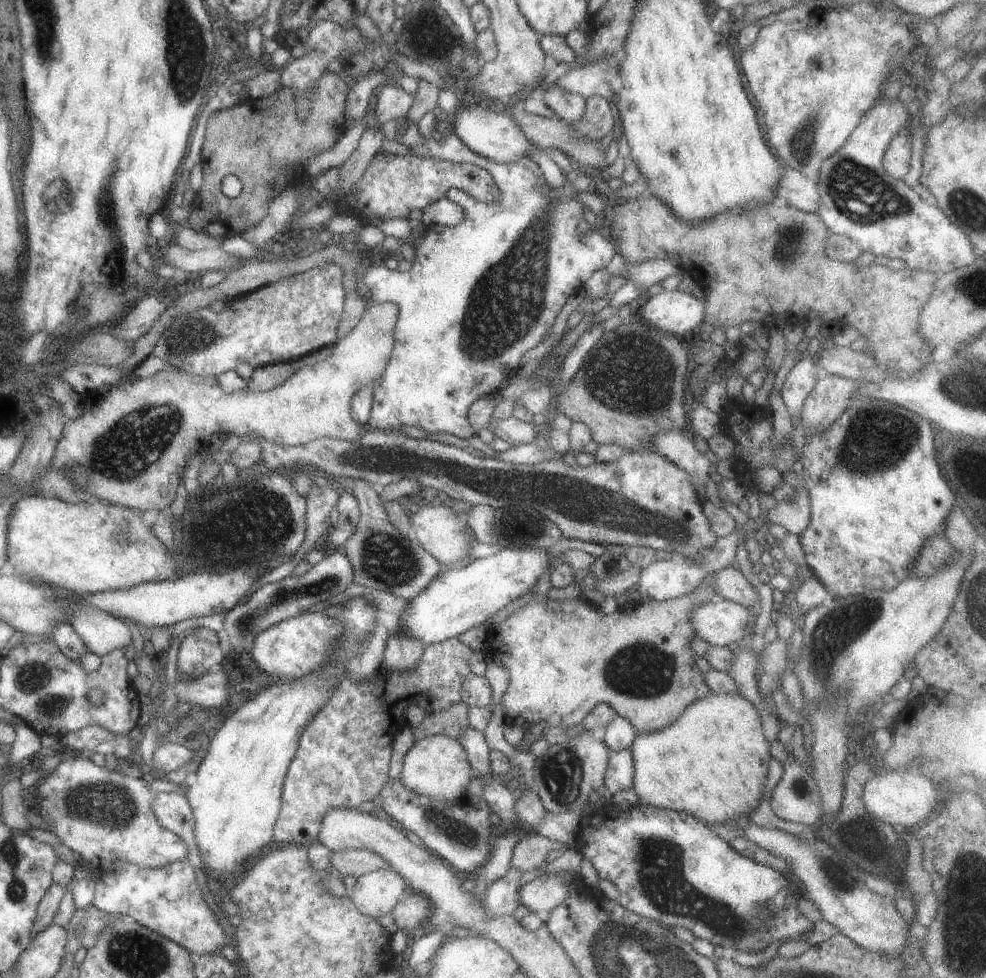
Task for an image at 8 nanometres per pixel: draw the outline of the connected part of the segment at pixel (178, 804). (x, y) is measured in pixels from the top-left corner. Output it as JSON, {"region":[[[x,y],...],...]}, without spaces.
{"region":[[[158,792],[152,800],[152,811],[162,827],[181,837],[189,852],[186,860],[197,868],[201,864],[201,856],[194,846],[192,837],[193,819],[187,799],[179,793]]]}

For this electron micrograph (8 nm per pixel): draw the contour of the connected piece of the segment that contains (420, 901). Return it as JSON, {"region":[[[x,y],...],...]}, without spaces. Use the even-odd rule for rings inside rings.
{"region":[[[421,893],[405,894],[390,910],[391,918],[401,932],[414,930],[423,924],[430,913],[430,902]]]}

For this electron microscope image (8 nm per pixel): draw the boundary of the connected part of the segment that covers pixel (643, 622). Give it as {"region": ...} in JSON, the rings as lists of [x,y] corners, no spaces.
{"region":[[[713,573],[707,574],[705,580],[701,580],[701,584],[685,594],[685,596],[679,596],[679,598],[673,598],[665,601],[655,601],[649,599],[649,602],[643,602],[643,604],[629,604],[629,610],[615,610],[611,614],[601,614],[594,611],[593,605],[586,602],[580,595],[573,598],[564,598],[564,599],[553,599],[546,598],[540,602],[533,603],[528,602],[523,604],[521,608],[515,610],[512,614],[509,614],[505,620],[500,622],[499,625],[495,628],[491,627],[491,632],[489,631],[488,637],[485,638],[484,646],[485,649],[490,652],[491,658],[495,662],[499,662],[501,666],[505,667],[507,674],[509,674],[509,680],[507,688],[503,692],[502,698],[500,699],[501,704],[503,705],[502,712],[505,716],[506,724],[519,724],[523,728],[524,732],[527,731],[527,728],[535,722],[547,723],[548,726],[542,727],[542,730],[551,726],[559,725],[568,729],[579,725],[581,720],[587,715],[587,712],[595,706],[595,704],[607,704],[618,716],[623,716],[625,720],[629,720],[629,724],[633,726],[633,729],[636,733],[639,732],[651,732],[651,730],[657,730],[657,728],[663,728],[667,724],[671,724],[687,704],[691,704],[693,700],[709,694],[710,690],[707,688],[707,684],[703,682],[703,678],[700,678],[700,672],[695,665],[694,650],[689,648],[687,640],[692,640],[691,644],[693,645],[693,639],[695,632],[689,624],[689,614],[691,610],[701,602],[705,597],[713,596],[717,597],[713,593],[713,586],[711,586],[711,578],[713,578]]]}

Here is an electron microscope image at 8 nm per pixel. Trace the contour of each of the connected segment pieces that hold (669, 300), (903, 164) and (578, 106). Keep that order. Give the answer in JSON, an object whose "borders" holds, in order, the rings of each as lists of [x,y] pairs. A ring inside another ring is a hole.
{"borders":[[[[664,290],[649,297],[642,306],[635,306],[634,316],[646,321],[650,326],[663,330],[664,333],[686,338],[695,334],[702,327],[703,312],[705,304],[702,297],[697,292],[685,294],[677,290]]],[[[893,136],[882,156],[882,168],[891,179],[903,179],[909,172],[911,142],[909,136]]],[[[549,84],[543,92],[543,104],[550,108],[556,118],[573,124],[579,123],[585,112],[585,99],[577,94],[565,94],[552,87],[557,84]]]]}

